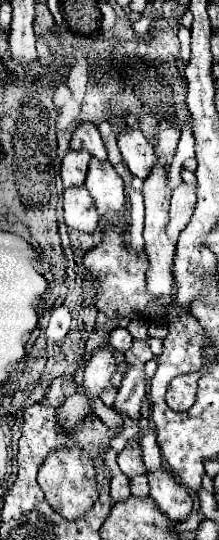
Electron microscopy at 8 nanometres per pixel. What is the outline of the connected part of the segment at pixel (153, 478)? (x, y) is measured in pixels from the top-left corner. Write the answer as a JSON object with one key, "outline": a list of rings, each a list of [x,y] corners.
{"outline":[[[167,468],[159,472],[147,472],[151,498],[159,506],[161,514],[165,514],[171,522],[183,522],[193,508],[193,498],[189,496],[187,488],[181,488],[171,476]]]}

